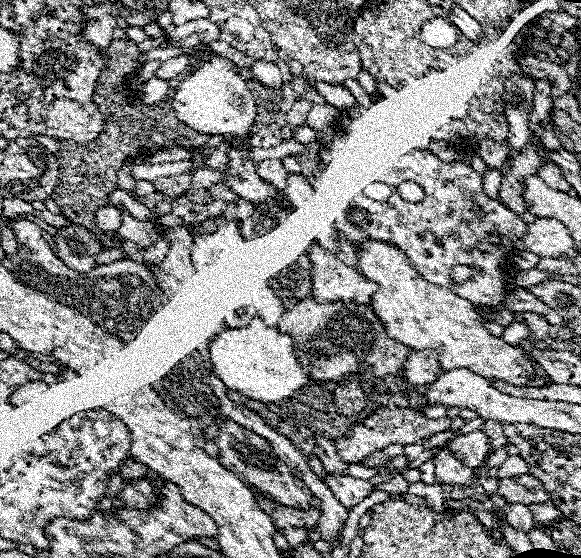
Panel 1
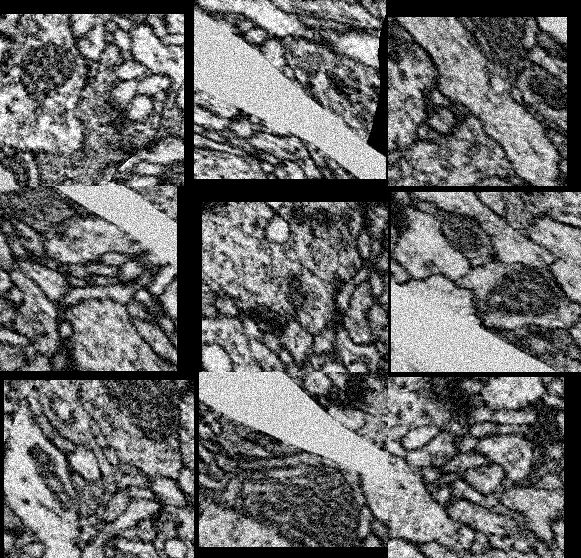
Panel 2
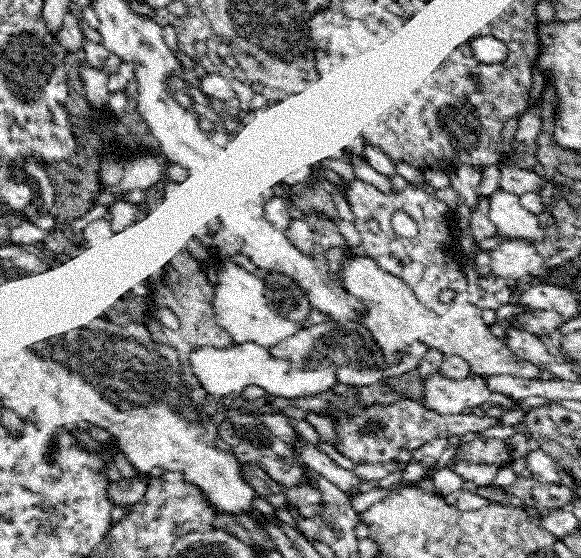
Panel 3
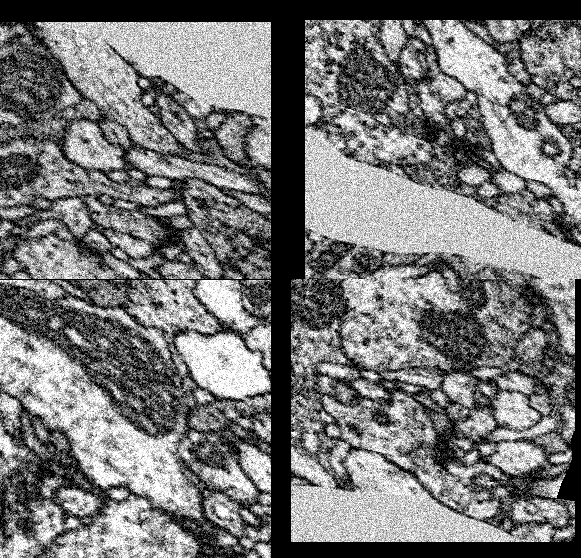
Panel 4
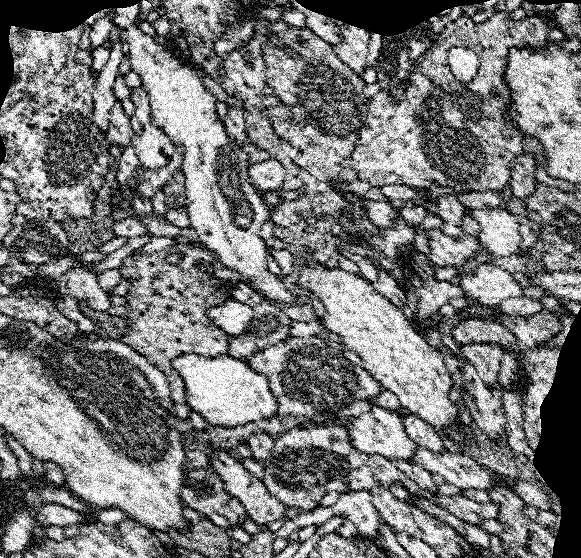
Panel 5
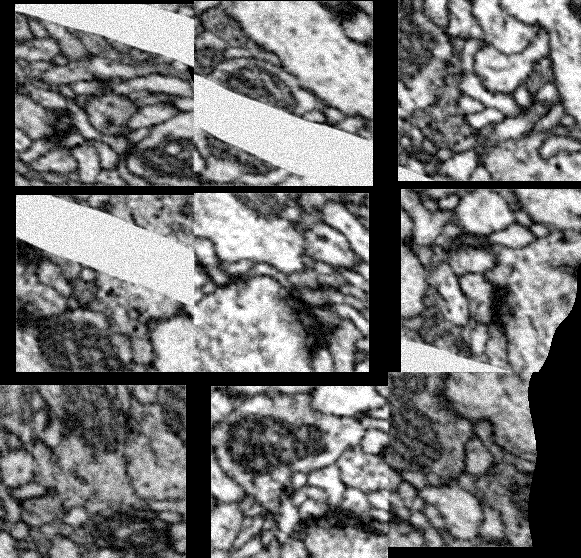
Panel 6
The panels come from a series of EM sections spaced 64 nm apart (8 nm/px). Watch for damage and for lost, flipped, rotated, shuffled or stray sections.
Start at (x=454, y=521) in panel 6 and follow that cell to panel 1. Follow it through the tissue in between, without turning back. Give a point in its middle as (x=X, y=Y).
(x=543, y=201)

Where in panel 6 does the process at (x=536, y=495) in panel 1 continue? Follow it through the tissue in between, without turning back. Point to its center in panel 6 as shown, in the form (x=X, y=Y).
(x=60, y=161)

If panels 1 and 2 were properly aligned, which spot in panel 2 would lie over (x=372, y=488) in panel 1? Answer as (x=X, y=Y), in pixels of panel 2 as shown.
(x=83, y=292)

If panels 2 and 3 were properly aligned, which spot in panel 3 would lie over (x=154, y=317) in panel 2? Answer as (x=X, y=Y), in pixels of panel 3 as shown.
(x=453, y=486)

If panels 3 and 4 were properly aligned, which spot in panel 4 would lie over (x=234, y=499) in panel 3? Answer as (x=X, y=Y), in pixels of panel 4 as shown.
(x=206, y=541)

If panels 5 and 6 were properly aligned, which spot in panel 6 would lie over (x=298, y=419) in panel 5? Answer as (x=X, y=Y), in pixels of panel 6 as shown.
(x=262, y=390)

